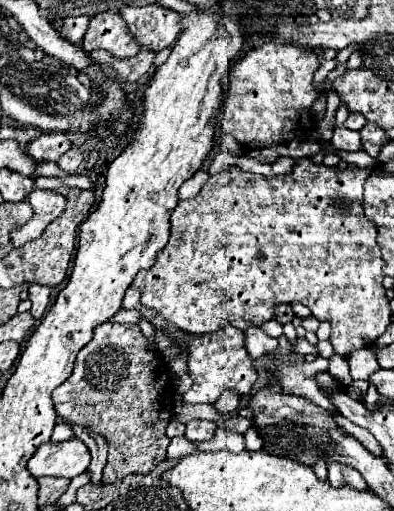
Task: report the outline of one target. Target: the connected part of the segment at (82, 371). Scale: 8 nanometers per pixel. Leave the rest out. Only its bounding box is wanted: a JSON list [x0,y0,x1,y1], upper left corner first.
[52,323,176,483]

